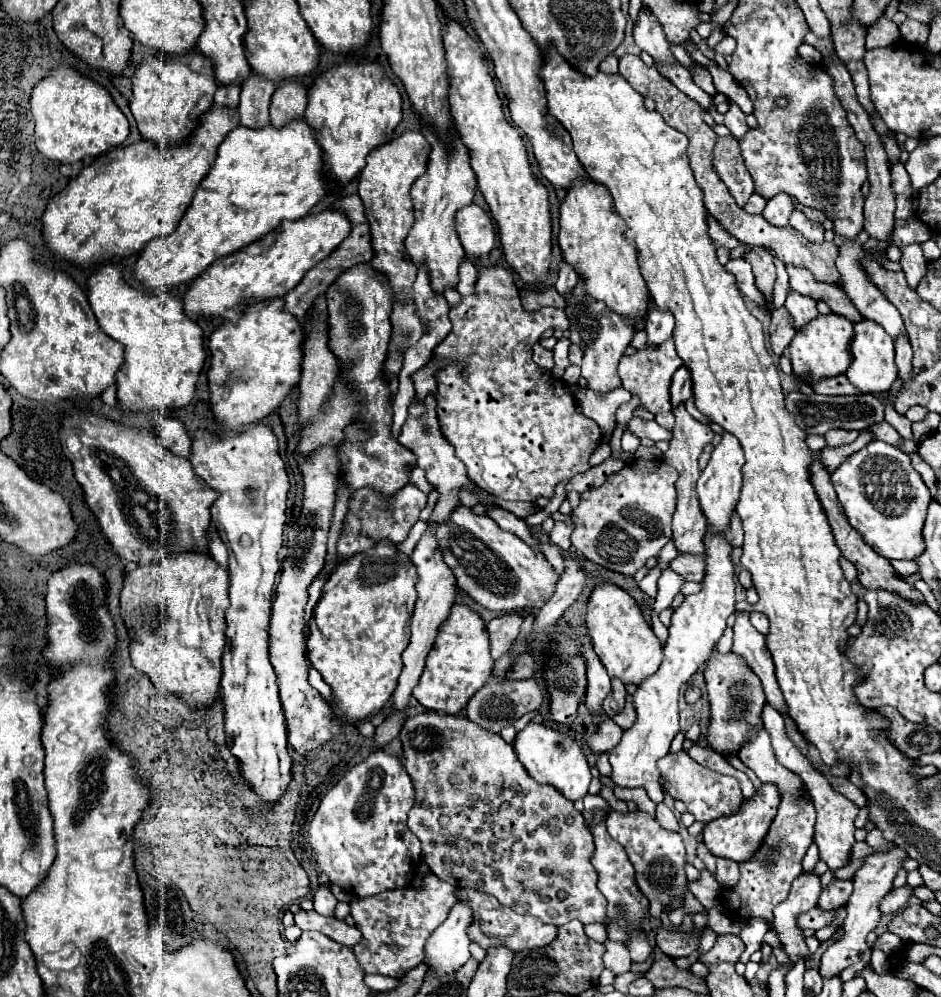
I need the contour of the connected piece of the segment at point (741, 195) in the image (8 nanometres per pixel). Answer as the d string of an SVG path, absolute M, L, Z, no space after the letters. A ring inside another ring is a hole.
M732 136L716 138L714 170L716 170L718 178L726 184L726 188L734 196L734 200L743 208L754 193L754 180L744 166L736 138L732 138Z

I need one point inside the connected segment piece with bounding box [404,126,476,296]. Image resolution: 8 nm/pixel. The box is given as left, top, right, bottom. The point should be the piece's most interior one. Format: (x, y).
(449, 184)

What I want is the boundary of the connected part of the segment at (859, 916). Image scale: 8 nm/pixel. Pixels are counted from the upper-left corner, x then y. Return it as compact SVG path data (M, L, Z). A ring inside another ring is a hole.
M872 830L868 832L868 838L866 842L876 848L876 854L868 856L864 860L864 866L858 870L856 874L856 880L854 880L854 892L846 904L848 908L848 916L842 924L842 936L828 946L828 950L822 954L822 960L820 960L820 976L824 980L828 978L834 978L834 976L840 976L842 970L846 970L848 966L856 964L858 960L870 960L870 948L866 944L866 936L870 930L876 928L878 920L880 920L880 910L878 910L878 902L892 890L892 880L896 876L896 872L902 868L902 860L906 858L906 852L896 848L892 842L886 842L882 838L882 832L880 830Z

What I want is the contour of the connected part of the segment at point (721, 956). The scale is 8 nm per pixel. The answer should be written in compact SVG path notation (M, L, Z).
M722 934L716 938L716 944L714 948L700 956L702 962L738 962L740 954L744 952L744 942L740 940L740 936L734 936L734 934Z

